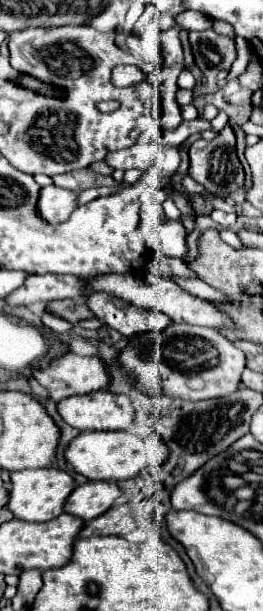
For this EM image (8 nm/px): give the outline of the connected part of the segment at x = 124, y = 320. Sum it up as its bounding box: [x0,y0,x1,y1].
[86,293,172,337]

